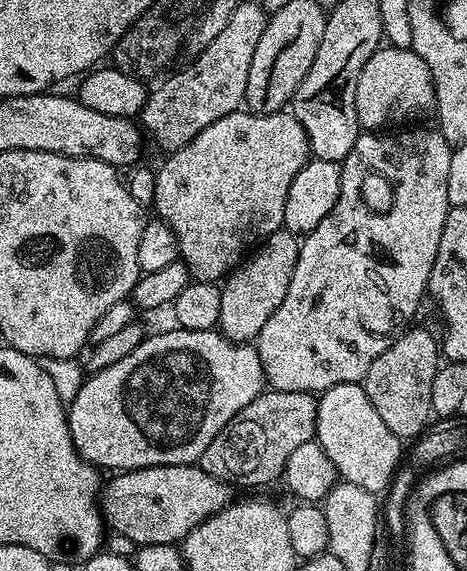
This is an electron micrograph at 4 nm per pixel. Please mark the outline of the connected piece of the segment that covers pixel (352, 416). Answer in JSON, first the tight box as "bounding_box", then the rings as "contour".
{"bounding_box":[316,382,404,495],"contour":[[[349,382],[336,384],[321,391],[316,416],[316,441],[338,470],[339,479],[351,482],[374,495],[381,495],[389,487],[404,457],[404,442],[394,435],[392,428],[380,420],[372,400],[368,400],[365,385]]]}

